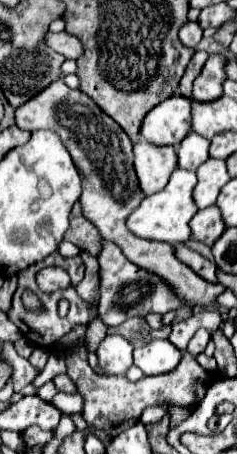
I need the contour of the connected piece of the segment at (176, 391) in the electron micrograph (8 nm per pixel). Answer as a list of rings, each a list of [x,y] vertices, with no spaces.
[[[82,344],[72,346],[70,350],[64,352],[66,356],[66,366],[68,366],[68,376],[78,388],[78,394],[84,398],[84,420],[88,422],[90,428],[104,430],[108,436],[116,436],[122,430],[128,430],[128,426],[134,426],[140,422],[140,416],[144,408],[148,406],[162,406],[162,404],[176,404],[176,406],[194,406],[200,404],[204,398],[204,390],[208,390],[210,382],[214,382],[220,374],[218,372],[208,372],[204,370],[192,354],[182,352],[180,366],[176,370],[160,374],[160,376],[144,376],[138,382],[128,382],[124,376],[96,376],[96,372],[90,368],[86,350]]]

